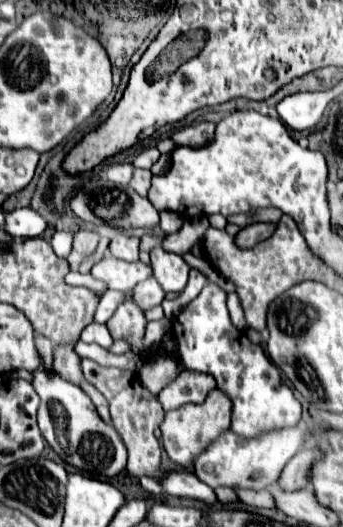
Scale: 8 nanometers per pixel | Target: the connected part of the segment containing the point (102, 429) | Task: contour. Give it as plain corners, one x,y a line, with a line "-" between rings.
43,363
31,371
31,375
31,385
41,399
37,413
39,429
47,443
59,453
59,457
65,463
97,477
115,477
121,473
127,465
127,449
119,433
97,415
87,393
79,385
57,375
55,369
45,369

